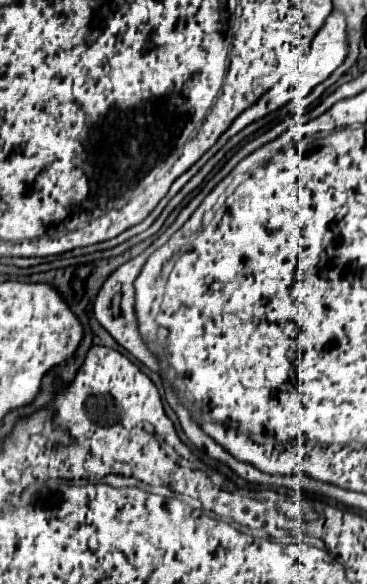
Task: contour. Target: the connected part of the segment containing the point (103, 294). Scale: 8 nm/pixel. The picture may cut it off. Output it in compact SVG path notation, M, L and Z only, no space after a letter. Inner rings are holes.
M201 188L201 192L183 208L169 229L162 233L141 256L125 262L125 264L119 266L113 274L109 274L107 280L103 282L103 286L101 286L95 302L93 302L93 314L95 314L97 322L99 322L101 326L105 326L105 330L109 330L109 334L111 334L125 350L129 350L137 360L141 360L141 362L143 362L147 368L151 368L153 372L159 372L157 358L147 350L147 346L143 344L143 340L141 340L141 336L139 336L139 332L137 332L137 324L133 324L133 280L137 278L137 274L139 274L139 270L141 270L141 264L145 264L145 260L147 260L156 249L165 244L169 238L183 226L212 189L213 188Z

